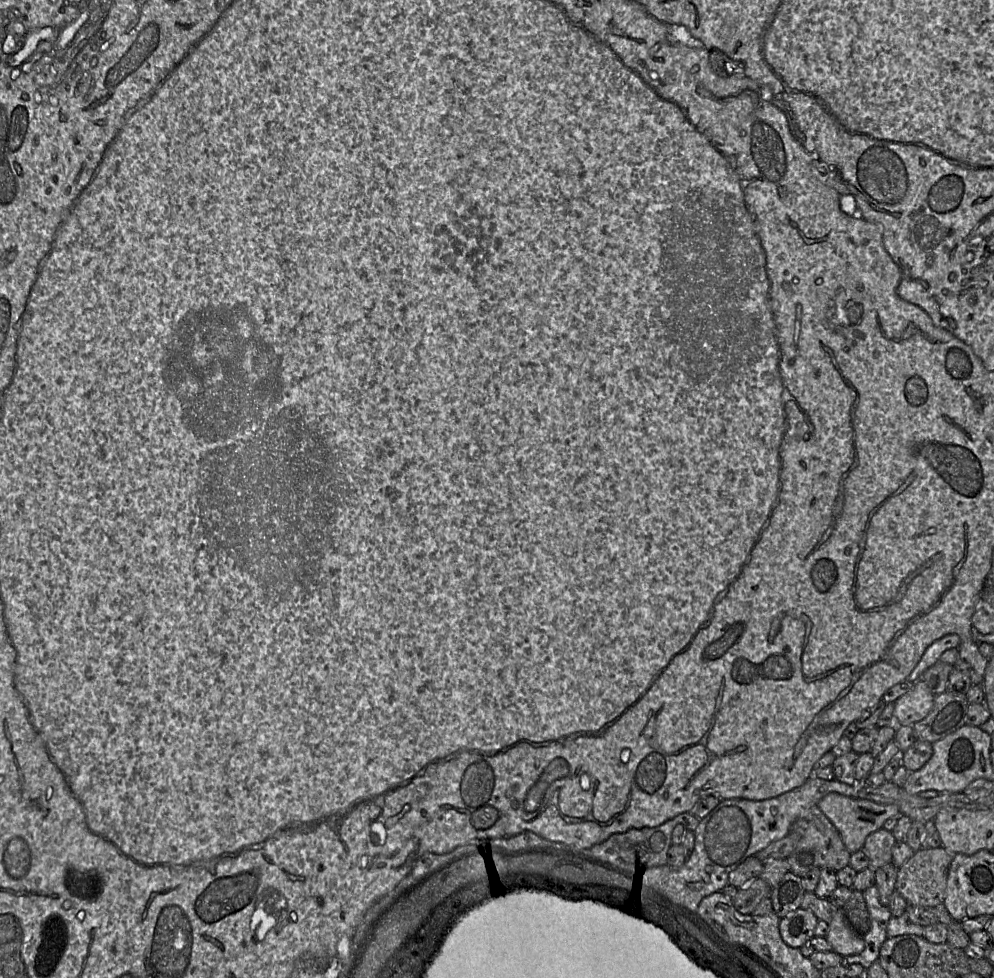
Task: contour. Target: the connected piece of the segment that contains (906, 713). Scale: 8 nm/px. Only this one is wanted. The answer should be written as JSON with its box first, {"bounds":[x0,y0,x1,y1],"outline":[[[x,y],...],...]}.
{"bounds":[894,680,935,726],"outline":[[[923,680],[914,682],[910,691],[894,702],[895,726],[912,726],[932,710],[935,695]]]}

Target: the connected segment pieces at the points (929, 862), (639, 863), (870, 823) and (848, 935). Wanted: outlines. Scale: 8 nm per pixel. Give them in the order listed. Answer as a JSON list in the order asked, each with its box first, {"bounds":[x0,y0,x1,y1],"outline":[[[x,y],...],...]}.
[{"bounds":[895,847,953,907],"outline":[[[944,847],[920,849],[898,868],[895,891],[904,897],[908,906],[936,907],[943,903],[952,858],[953,855]]]},{"bounds":[576,812,700,873],"outline":[[[685,812],[667,820],[656,827],[632,828],[623,833],[615,833],[605,841],[590,848],[576,849],[587,856],[609,863],[623,871],[638,873],[650,867],[668,864],[668,851],[672,845],[672,832],[676,825],[682,824],[686,829],[694,831],[700,819],[693,812]]]},{"bounds":[818,793,900,854],"outline":[[[838,793],[823,797],[818,807],[838,830],[851,854],[861,850],[867,836],[882,828],[887,819],[900,814],[894,804],[880,804]]]},{"bounds":[826,909,865,957],"outline":[[[838,909],[829,923],[826,940],[842,957],[860,954],[865,948],[864,936],[852,928],[843,909]]]}]

